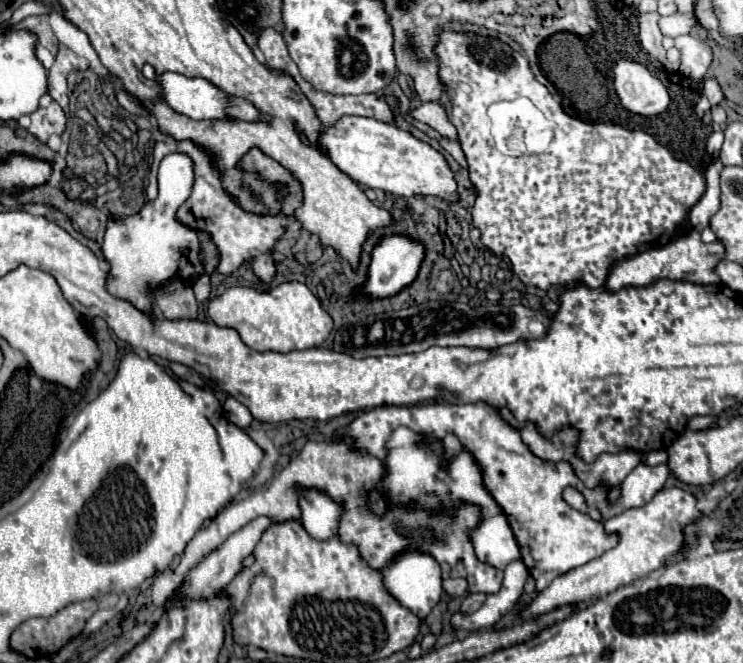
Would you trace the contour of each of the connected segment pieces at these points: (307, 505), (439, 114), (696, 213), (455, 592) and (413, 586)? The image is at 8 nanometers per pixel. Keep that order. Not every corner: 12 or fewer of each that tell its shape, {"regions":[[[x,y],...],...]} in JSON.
{"regions":[[[302,491],[300,523],[314,539],[338,533],[342,509],[326,493]],[[440,105],[410,109],[410,117],[428,123],[442,137],[456,139],[456,127]],[[720,159],[704,173],[706,193],[690,209],[690,223],[702,233],[720,207]],[[446,579],[444,589],[450,597],[462,597],[468,591],[468,581]],[[402,553],[382,569],[386,589],[424,619],[442,597],[438,563]]]}

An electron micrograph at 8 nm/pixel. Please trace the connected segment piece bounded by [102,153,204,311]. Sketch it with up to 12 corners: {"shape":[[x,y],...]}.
{"shape":[[188,155],[158,169],[158,199],[108,217],[108,291],[150,311],[148,289],[200,277],[194,229],[174,219],[194,185]]}

